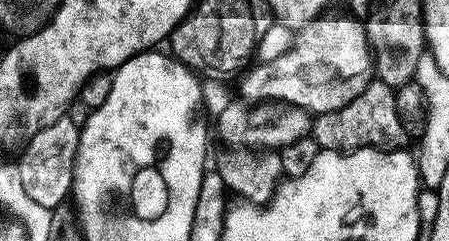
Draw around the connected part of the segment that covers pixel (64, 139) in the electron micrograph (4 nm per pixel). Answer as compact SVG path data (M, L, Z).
M64 117L53 121L53 125L41 129L41 133L27 140L22 148L23 160L18 160L17 163L21 184L25 193L33 201L37 201L37 204L57 209L66 199L68 202L75 182L75 158L79 148L80 130L78 122L75 124L71 117Z

